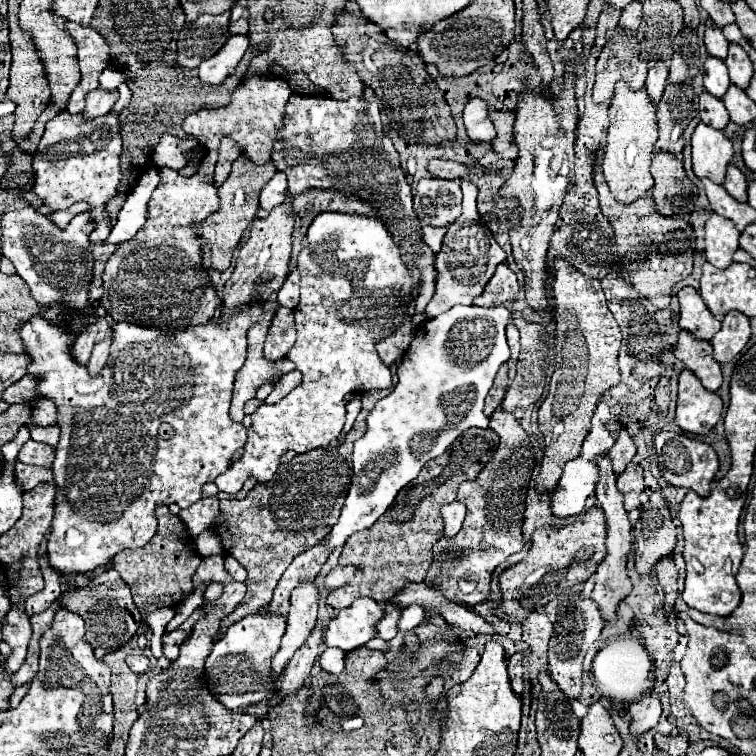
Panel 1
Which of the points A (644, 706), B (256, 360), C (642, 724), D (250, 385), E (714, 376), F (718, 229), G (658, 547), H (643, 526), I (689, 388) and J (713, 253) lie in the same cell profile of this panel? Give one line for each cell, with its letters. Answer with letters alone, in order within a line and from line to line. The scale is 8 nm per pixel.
A C
B D
E
F J
G H
I

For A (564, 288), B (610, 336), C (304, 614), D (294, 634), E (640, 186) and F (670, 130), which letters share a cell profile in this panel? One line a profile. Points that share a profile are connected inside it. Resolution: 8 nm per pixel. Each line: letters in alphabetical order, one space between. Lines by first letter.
A B
C D
E
F

